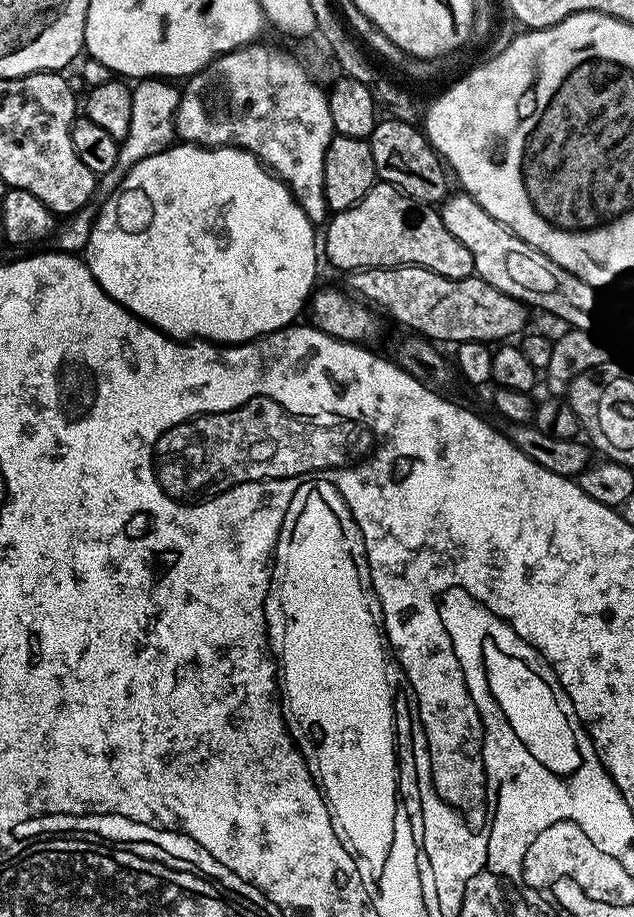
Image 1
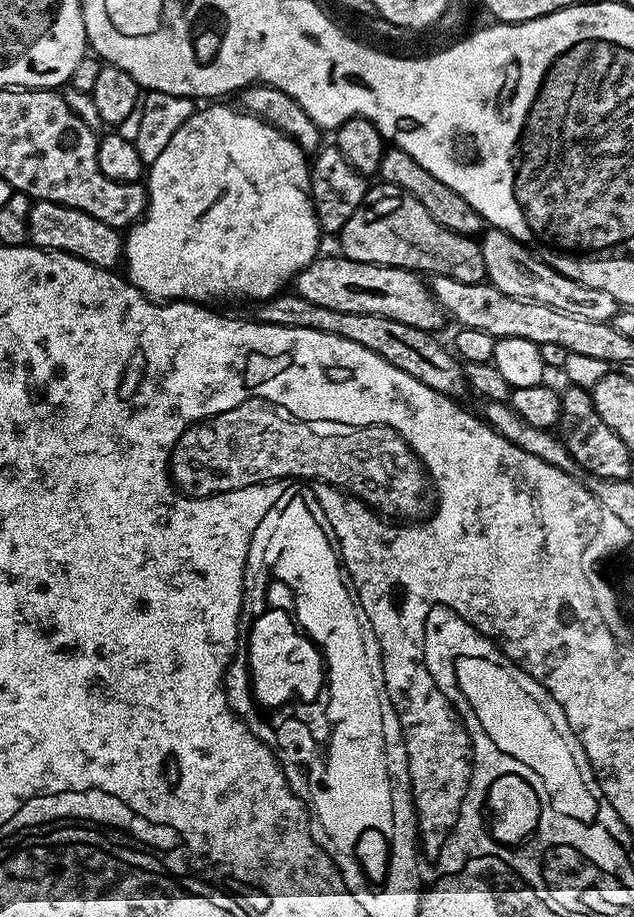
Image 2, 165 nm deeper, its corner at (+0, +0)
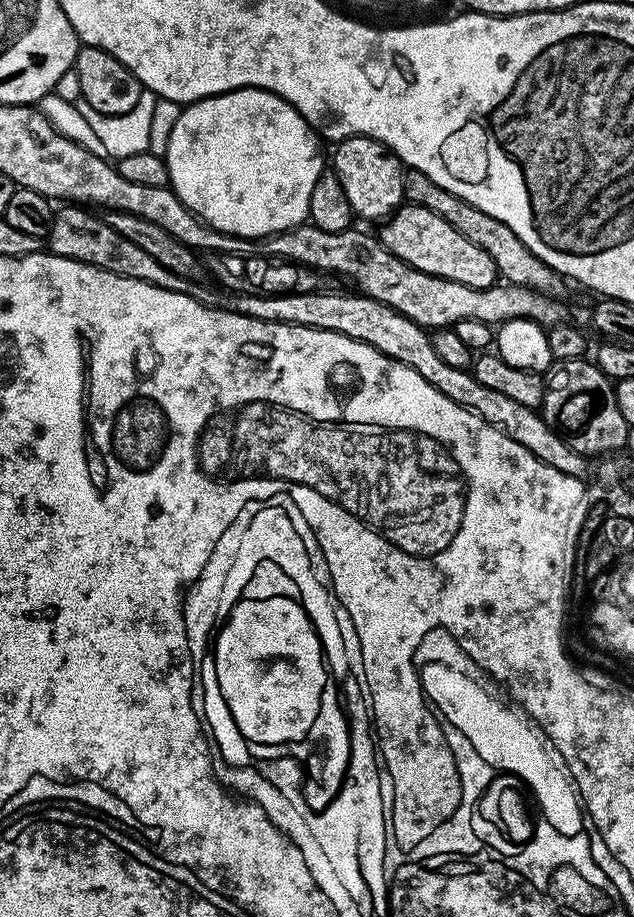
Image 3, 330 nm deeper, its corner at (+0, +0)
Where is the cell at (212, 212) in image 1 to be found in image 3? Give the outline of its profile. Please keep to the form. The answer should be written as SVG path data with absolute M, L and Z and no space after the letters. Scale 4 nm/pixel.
M236 88L233 92L223 92L221 96L205 96L185 107L180 117L174 123L170 132L169 146L166 159L168 162L168 182L172 193L192 211L195 216L207 222L209 228L225 232L231 236L240 236L243 240L253 242L261 238L275 236L277 232L284 232L287 228L297 227L308 220L310 194L314 191L314 182L318 182L320 173L325 171L326 156L320 153L322 140L319 135L304 121L297 108L286 103L280 96L266 92L263 88Z

